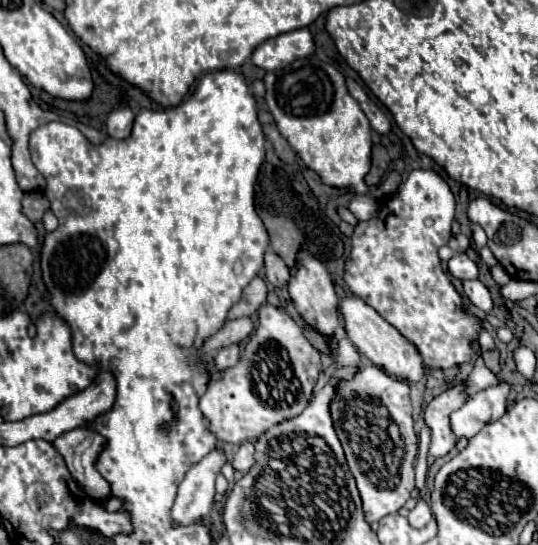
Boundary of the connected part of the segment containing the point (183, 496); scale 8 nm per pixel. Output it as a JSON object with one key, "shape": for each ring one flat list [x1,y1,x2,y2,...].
{"shape":[[214,448,198,464,194,464,190,472,186,472,172,506,174,524,192,524,210,514,216,494,214,482,224,464,228,464,226,454,220,448]]}

